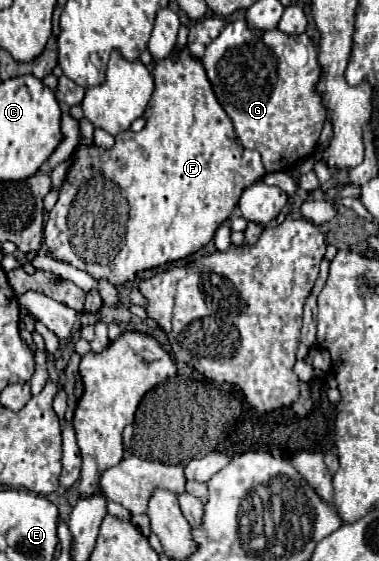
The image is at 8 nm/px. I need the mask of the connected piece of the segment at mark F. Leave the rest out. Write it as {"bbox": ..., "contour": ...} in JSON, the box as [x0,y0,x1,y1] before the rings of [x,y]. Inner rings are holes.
{"bbox":[43,50,265,286],"contour":[[[183,50],[175,62],[171,56],[165,60],[159,60],[153,68],[153,78],[155,78],[155,92],[153,92],[151,102],[147,104],[147,110],[145,110],[145,120],[147,120],[145,128],[141,132],[135,132],[135,134],[125,134],[125,132],[117,134],[115,136],[115,148],[111,148],[111,150],[101,150],[95,146],[77,146],[77,160],[69,168],[67,178],[59,190],[59,200],[53,206],[53,210],[49,212],[49,220],[43,228],[45,246],[55,260],[61,260],[61,262],[67,262],[79,270],[85,270],[95,280],[107,280],[107,282],[117,284],[117,286],[125,286],[143,270],[151,270],[151,268],[163,266],[167,262],[175,262],[175,260],[181,260],[181,258],[195,254],[199,248],[203,248],[215,236],[217,228],[231,218],[241,192],[265,176],[265,168],[261,164],[259,152],[243,148],[239,138],[235,136],[231,118],[219,106],[219,102],[211,90],[211,84],[207,80],[207,74],[205,74],[201,60],[193,58],[189,54],[189,50]]]}

